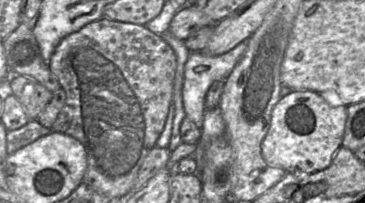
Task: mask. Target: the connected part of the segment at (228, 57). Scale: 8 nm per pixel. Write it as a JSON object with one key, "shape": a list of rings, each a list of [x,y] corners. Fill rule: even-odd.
{"shape":[[[241,42],[218,56],[209,56],[202,51],[190,53],[184,70],[183,105],[186,116],[199,128],[203,124],[208,89],[213,82],[226,80],[246,49],[247,42]]]}

